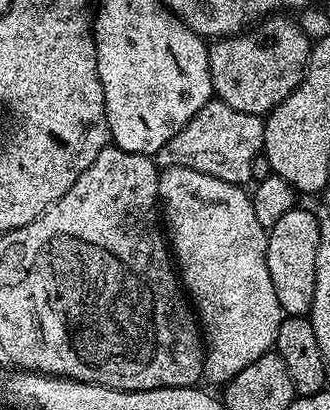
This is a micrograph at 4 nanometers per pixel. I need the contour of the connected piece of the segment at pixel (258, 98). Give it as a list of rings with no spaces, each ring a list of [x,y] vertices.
[[[270,16],[244,34],[216,39],[209,46],[211,84],[216,101],[235,108],[235,112],[268,115],[280,102],[287,100],[287,96],[291,96],[293,89],[303,80],[309,63],[310,49],[309,37],[304,34],[299,22],[289,16]]]

